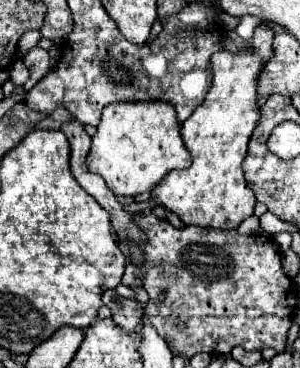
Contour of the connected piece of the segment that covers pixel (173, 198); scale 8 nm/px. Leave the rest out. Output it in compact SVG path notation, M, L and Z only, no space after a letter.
M246 44L238 52L224 52L224 50L216 52L210 58L210 64L212 64L212 88L208 90L206 100L190 114L190 118L186 118L182 122L182 138L184 138L186 148L192 154L192 166L186 170L172 170L154 188L154 194L162 206L166 206L174 214L178 214L180 220L188 226L194 224L194 226L204 226L204 228L232 230L232 228L238 228L242 220L252 216L254 204L256 204L254 192L248 188L248 182L244 178L242 162L248 152L248 142L250 142L252 130L258 124L260 106L256 102L256 98L258 98L256 84L258 84L258 76L266 62L250 44Z

